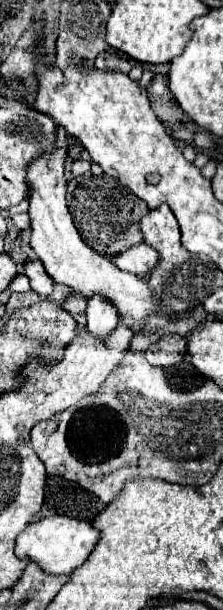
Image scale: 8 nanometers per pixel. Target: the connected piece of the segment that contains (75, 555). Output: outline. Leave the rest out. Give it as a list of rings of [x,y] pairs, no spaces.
[[[48,516],[30,522],[24,528],[24,532],[16,538],[16,552],[20,558],[34,560],[48,574],[70,574],[86,562],[100,536],[102,532],[96,530],[90,520],[80,520],[72,516]]]

